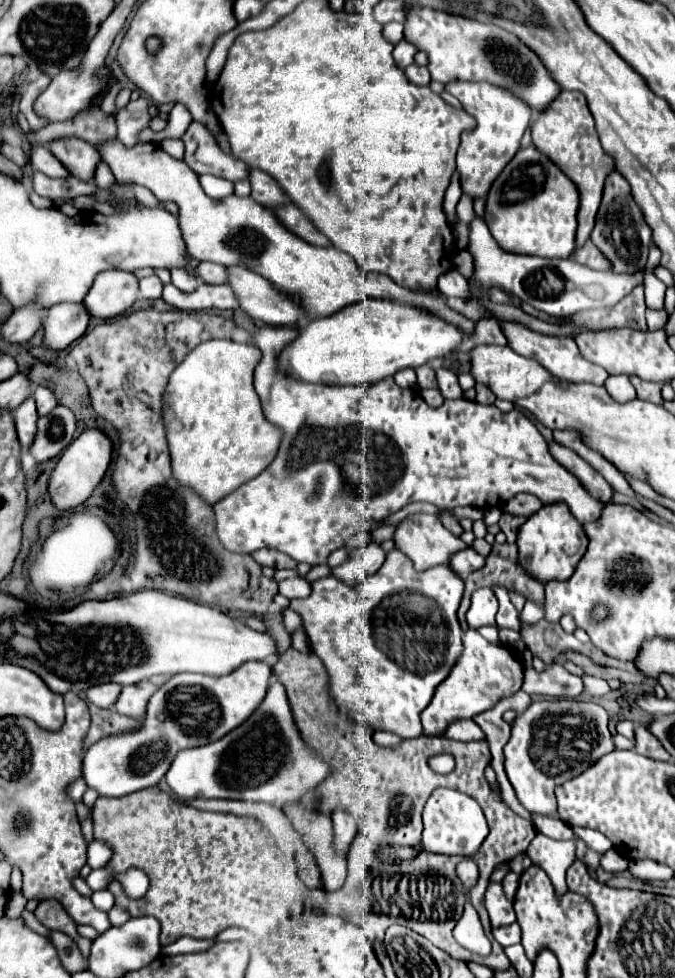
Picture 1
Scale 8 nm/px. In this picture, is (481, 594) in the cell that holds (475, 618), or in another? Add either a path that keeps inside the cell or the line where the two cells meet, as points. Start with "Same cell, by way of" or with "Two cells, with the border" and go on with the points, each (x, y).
Same cell, by way of (478, 606)

